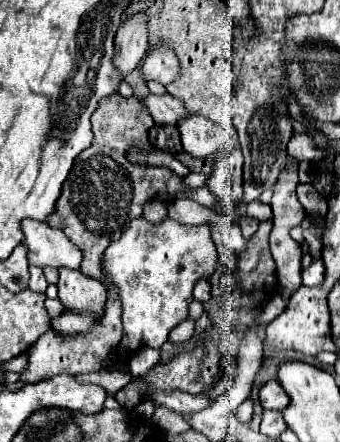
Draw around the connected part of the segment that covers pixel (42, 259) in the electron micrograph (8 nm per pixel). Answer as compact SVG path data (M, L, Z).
M34 219L22 221L24 245L28 245L28 261L36 267L68 267L78 269L82 263L82 251L62 233L50 229L48 223Z

